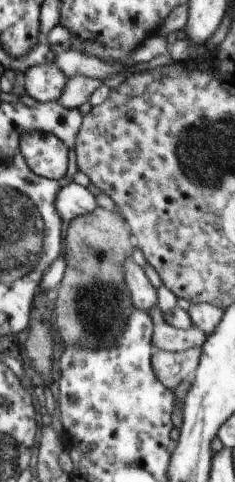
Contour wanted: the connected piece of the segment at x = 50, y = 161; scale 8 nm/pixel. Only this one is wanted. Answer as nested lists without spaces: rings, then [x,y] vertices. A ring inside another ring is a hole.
[[[24,132],[20,149],[29,168],[39,176],[60,179],[67,172],[69,149],[61,139],[46,132]]]

